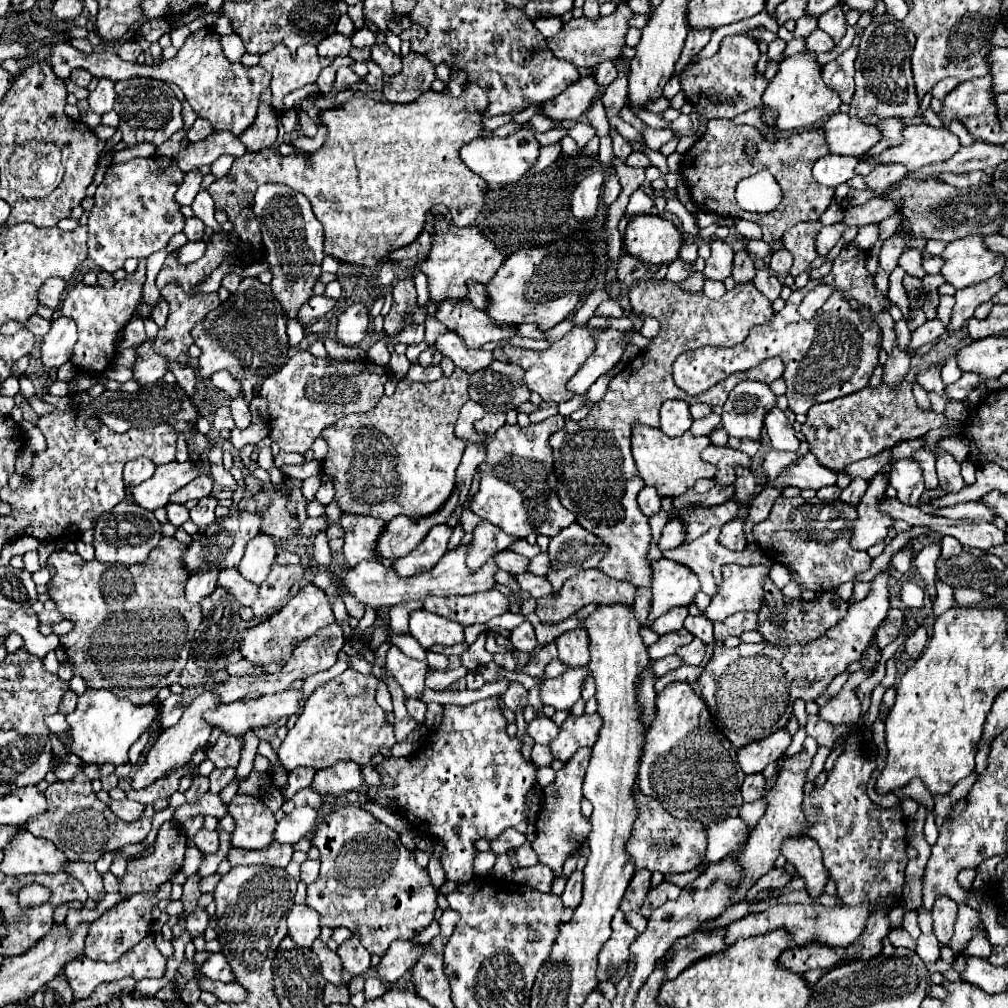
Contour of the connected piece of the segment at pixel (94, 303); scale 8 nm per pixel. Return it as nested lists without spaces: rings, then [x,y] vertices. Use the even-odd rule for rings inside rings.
[[[139,259],[139,267],[135,273],[127,275],[125,279],[117,281],[113,287],[103,289],[99,285],[85,285],[77,283],[67,297],[61,303],[61,315],[69,317],[77,323],[79,329],[79,341],[75,343],[75,351],[71,357],[71,363],[87,373],[103,373],[111,361],[113,361],[113,347],[115,347],[115,337],[119,331],[127,325],[131,313],[135,311],[137,303],[141,301],[141,287],[145,281],[145,261]]]

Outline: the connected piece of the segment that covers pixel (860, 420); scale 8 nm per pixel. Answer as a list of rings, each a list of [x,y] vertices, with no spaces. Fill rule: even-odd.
[[[901,381],[895,387],[863,387],[863,391],[847,397],[813,405],[809,409],[809,419],[803,425],[803,435],[817,461],[823,467],[839,473],[859,459],[879,455],[901,441],[923,437],[927,431],[941,425],[947,425],[947,417],[917,407],[917,401],[911,399],[911,383]]]

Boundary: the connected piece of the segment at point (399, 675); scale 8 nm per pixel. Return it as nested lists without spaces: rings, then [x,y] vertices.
[[[391,645],[391,649],[387,651],[387,669],[403,687],[407,697],[419,697],[425,689],[425,677],[429,671],[427,663],[407,657],[395,645]]]

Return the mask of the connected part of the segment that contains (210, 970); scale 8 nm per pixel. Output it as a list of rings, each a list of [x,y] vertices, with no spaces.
[[[211,953],[207,957],[207,961],[203,965],[199,965],[199,973],[209,977],[209,979],[215,979],[215,981],[223,981],[223,983],[229,983],[233,981],[233,973],[231,973],[231,967],[227,963],[227,959],[221,955],[221,953]]]

